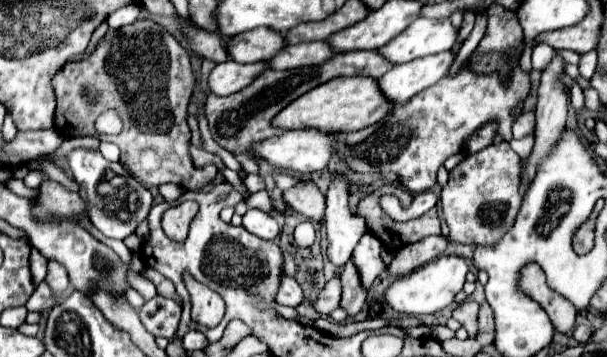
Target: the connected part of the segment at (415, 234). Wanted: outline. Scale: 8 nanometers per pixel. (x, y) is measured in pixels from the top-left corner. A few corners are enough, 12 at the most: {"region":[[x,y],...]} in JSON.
{"region":[[382,187],[358,205],[370,231],[389,249],[440,235],[433,207],[396,223],[380,209]]}

